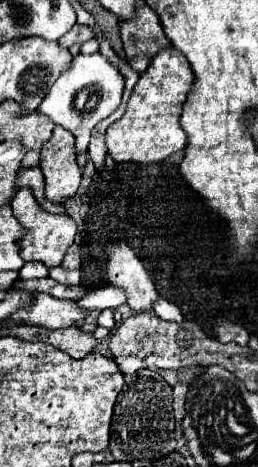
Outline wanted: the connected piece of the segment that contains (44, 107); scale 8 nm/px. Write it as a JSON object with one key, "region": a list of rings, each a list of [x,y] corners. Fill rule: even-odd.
{"region":[[[77,54],[71,62],[69,68],[57,78],[41,106],[37,108],[41,114],[49,116],[55,124],[65,126],[71,130],[75,136],[77,152],[87,150],[91,130],[109,114],[113,114],[119,104],[121,104],[121,94],[123,94],[123,76],[119,70],[103,56],[103,54]]]}

